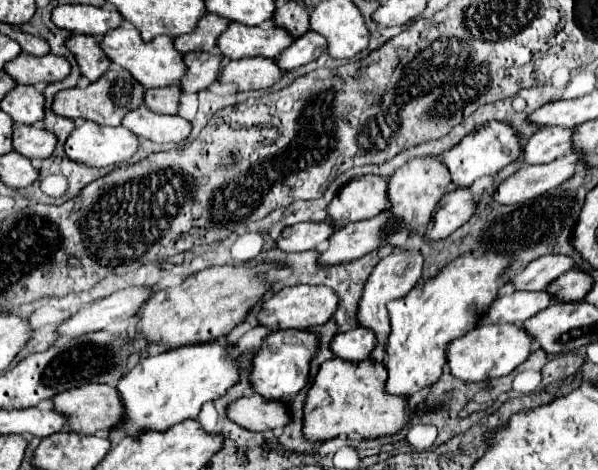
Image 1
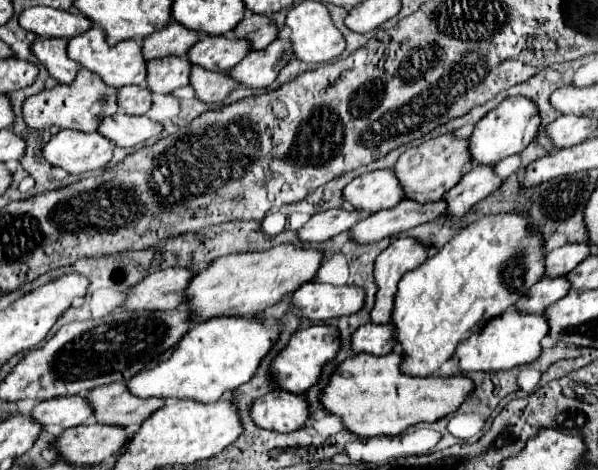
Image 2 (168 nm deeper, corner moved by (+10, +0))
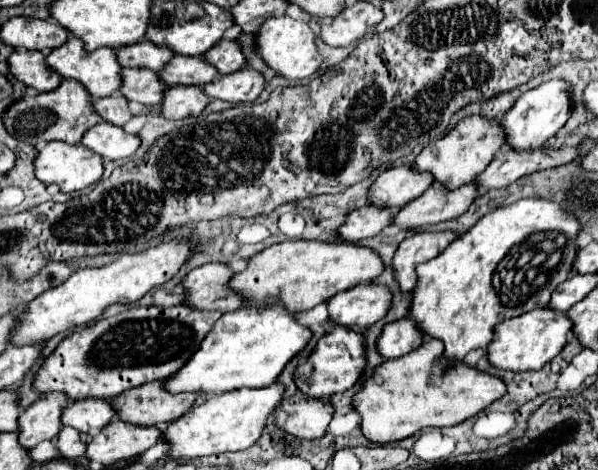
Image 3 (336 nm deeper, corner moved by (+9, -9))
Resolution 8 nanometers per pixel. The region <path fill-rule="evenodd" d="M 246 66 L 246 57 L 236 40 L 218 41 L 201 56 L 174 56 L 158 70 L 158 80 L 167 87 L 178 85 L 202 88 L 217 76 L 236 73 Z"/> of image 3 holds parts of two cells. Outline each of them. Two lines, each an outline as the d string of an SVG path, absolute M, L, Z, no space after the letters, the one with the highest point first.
M222 38L200 57L218 72L218 76L236 73L246 66L246 57L241 53L241 47L236 40Z
M174 56L166 61L161 70L158 70L158 80L167 87L178 85L199 86L216 79L218 72L206 64L200 56Z

